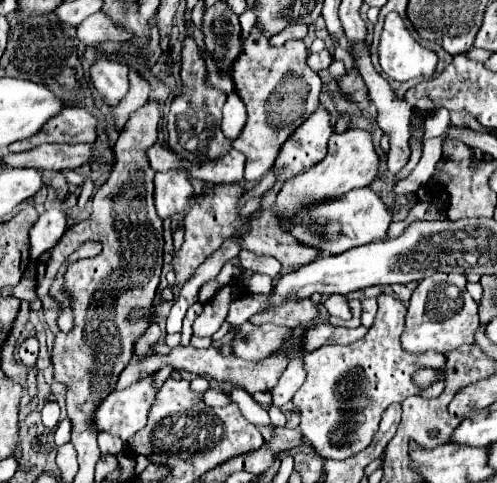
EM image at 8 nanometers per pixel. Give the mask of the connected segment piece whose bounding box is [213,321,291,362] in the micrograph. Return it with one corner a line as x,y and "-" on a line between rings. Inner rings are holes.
249,321
241,326
232,326
225,322
213,334
213,340
221,340
232,328
238,333
232,342
234,354
252,362
259,362
271,357
279,346
283,346
283,344
287,344
287,340
291,340
291,334
287,327
272,323
256,326
-
243,338
247,340
243,340

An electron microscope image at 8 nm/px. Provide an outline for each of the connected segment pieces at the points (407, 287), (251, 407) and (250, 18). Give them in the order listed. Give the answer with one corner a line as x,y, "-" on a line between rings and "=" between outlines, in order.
411,282
411,284
393,284
391,290
393,290
393,294
395,294
397,298
401,298
401,300
407,304
407,302
409,302
409,296
411,296
411,292
413,292
415,286
417,286
415,282
=
237,388
237,390
231,392
231,400
239,404
243,416
249,418
253,424
265,424
265,426
269,424
269,420
267,420
267,410
265,410
261,404
257,404
257,402
251,398
249,392
=
247,8
247,10
239,16
239,20
241,20
241,42
245,42
247,36
249,36
249,32
251,32
251,28
253,28
253,24
255,24
253,8

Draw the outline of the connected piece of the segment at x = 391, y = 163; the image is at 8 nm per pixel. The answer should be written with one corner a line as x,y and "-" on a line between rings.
357,50
357,64
365,76
365,82
369,84
371,90
371,102
377,108
377,126
383,130
383,134
389,138
389,154
387,154
387,166
391,174
397,174
409,160
409,150
407,150
407,138
409,138
409,120
413,114
413,108
409,108
409,104
405,104
403,100
393,100
393,90
389,86
389,82
385,78
381,78
377,74
377,70
373,70
371,58
369,58
369,50

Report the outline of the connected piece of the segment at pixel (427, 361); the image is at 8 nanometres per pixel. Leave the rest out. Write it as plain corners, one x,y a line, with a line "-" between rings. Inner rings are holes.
381,294
377,302
379,310
375,322
361,340
355,340
347,346
329,344
319,348
317,352
311,352
309,356
303,356
307,378
295,392
293,406
301,410
301,434
313,444
313,448
317,448
317,452
321,452
323,458
345,460
359,454
371,444
379,428
381,414
389,404
403,402
413,394
435,398
445,388
445,356
441,356
439,352
411,354
401,346
401,334
405,330
407,314
405,304
389,294
-
383,324
393,324
393,336
-
419,368
439,370
441,376
431,386
419,388
413,382
413,374
-
347,376
353,376
353,384
339,386
341,382
347,382

